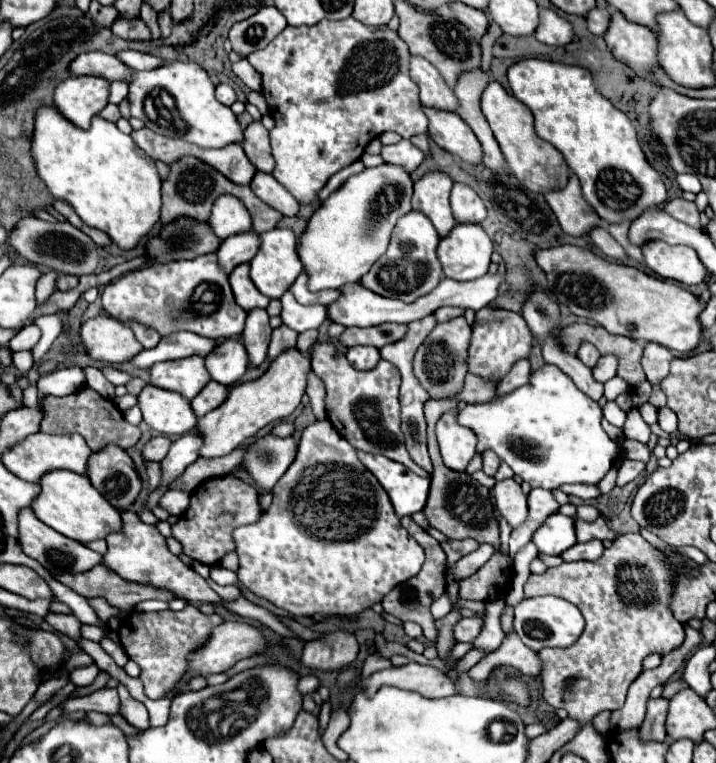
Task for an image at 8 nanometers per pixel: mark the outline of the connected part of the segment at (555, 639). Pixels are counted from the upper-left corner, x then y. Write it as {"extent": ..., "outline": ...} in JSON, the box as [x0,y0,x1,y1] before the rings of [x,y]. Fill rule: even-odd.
{"extent":[514,595,584,651],"outline":[[[552,595],[532,597],[532,599],[524,599],[516,607],[514,629],[520,635],[522,643],[532,651],[540,651],[544,647],[570,647],[574,645],[574,641],[578,641],[578,637],[584,631],[584,617],[580,609],[568,603],[566,599],[552,597]]]}

